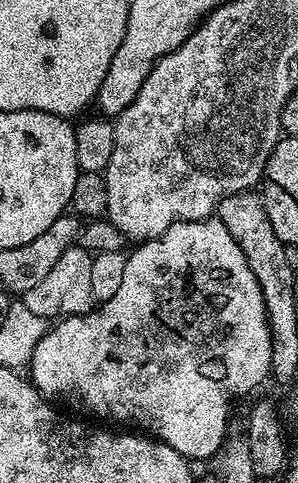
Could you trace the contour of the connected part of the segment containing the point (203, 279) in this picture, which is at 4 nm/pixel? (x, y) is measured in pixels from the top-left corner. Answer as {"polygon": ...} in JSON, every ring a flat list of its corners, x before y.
{"polygon":[[215,217,198,221,184,219,180,223,170,225,170,229,166,229,166,233,162,233,156,239,143,240,137,247,140,248,128,255,120,288,118,293,114,293,114,297,110,297,110,301,99,304,84,315,69,315,49,326,32,354,30,382,41,395,52,401,61,399,66,406,73,407,76,411,97,415,100,419,113,419,116,423,137,423,140,426,137,428,141,432,147,433,151,438,162,440,166,445,170,445,170,449,178,449,178,453,182,453,189,461,208,459,215,451,217,454,226,442,226,436,229,434,228,410,231,409,232,402,250,394,264,378,267,380,272,369,270,329,266,305,262,301,262,291,258,289,258,277,254,277,254,273,250,271,246,253,242,253,234,237,230,237,230,229,226,229,224,222]]}

